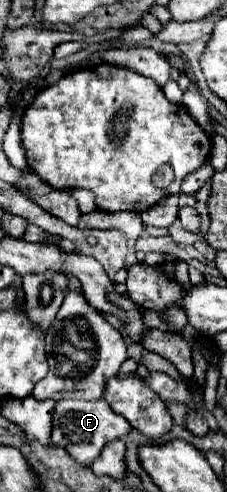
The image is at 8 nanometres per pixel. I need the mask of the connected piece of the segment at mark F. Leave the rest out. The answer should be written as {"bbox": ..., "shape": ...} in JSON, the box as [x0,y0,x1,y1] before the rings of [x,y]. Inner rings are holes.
{"bbox":[51,398,131,466],"shape":[[[103,398],[91,400],[91,402],[89,400],[59,400],[55,404],[55,412],[53,412],[51,442],[67,448],[67,452],[73,456],[75,462],[87,466],[87,464],[91,464],[91,460],[95,460],[95,456],[99,456],[99,452],[103,450],[103,444],[107,444],[107,440],[123,438],[129,430],[131,430],[131,426],[127,424],[127,420],[123,420],[123,416],[113,412],[111,406],[107,404],[107,400],[103,400]]]}

